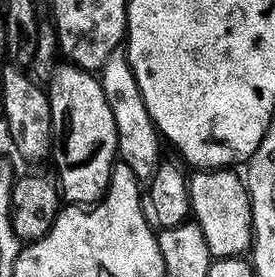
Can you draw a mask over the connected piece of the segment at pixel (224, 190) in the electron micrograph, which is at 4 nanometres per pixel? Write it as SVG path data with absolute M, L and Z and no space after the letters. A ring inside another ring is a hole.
M213 169L208 173L197 173L189 180L189 206L192 218L197 226L203 229L203 237L207 237L207 249L214 260L236 259L244 256L253 245L253 206L249 200L248 186L237 176L233 169Z

